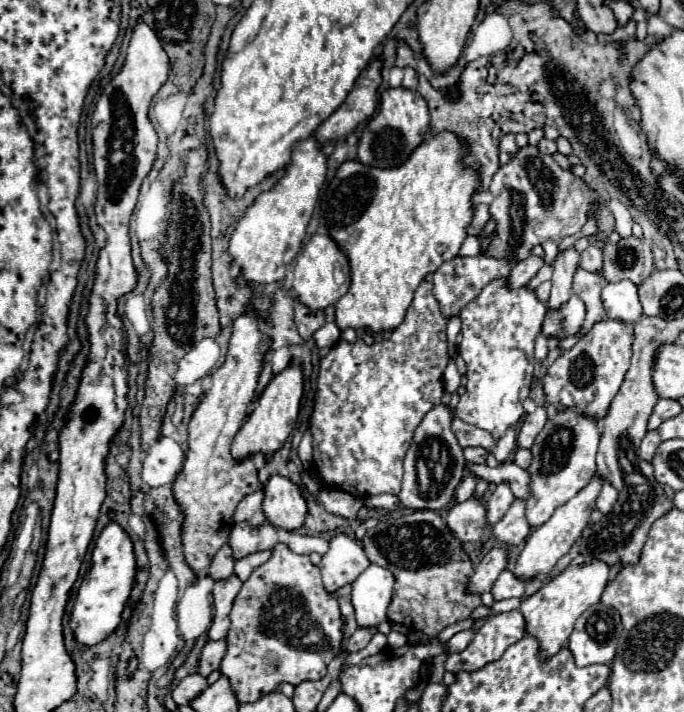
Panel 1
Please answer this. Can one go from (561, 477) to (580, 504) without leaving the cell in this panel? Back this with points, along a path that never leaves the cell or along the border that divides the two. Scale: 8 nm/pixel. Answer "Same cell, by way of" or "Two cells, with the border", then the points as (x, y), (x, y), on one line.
Two cells, with the border (533, 529), (539, 528), (544, 522), (547, 522), (558, 506), (562, 506), (562, 504), (572, 500), (597, 475)

